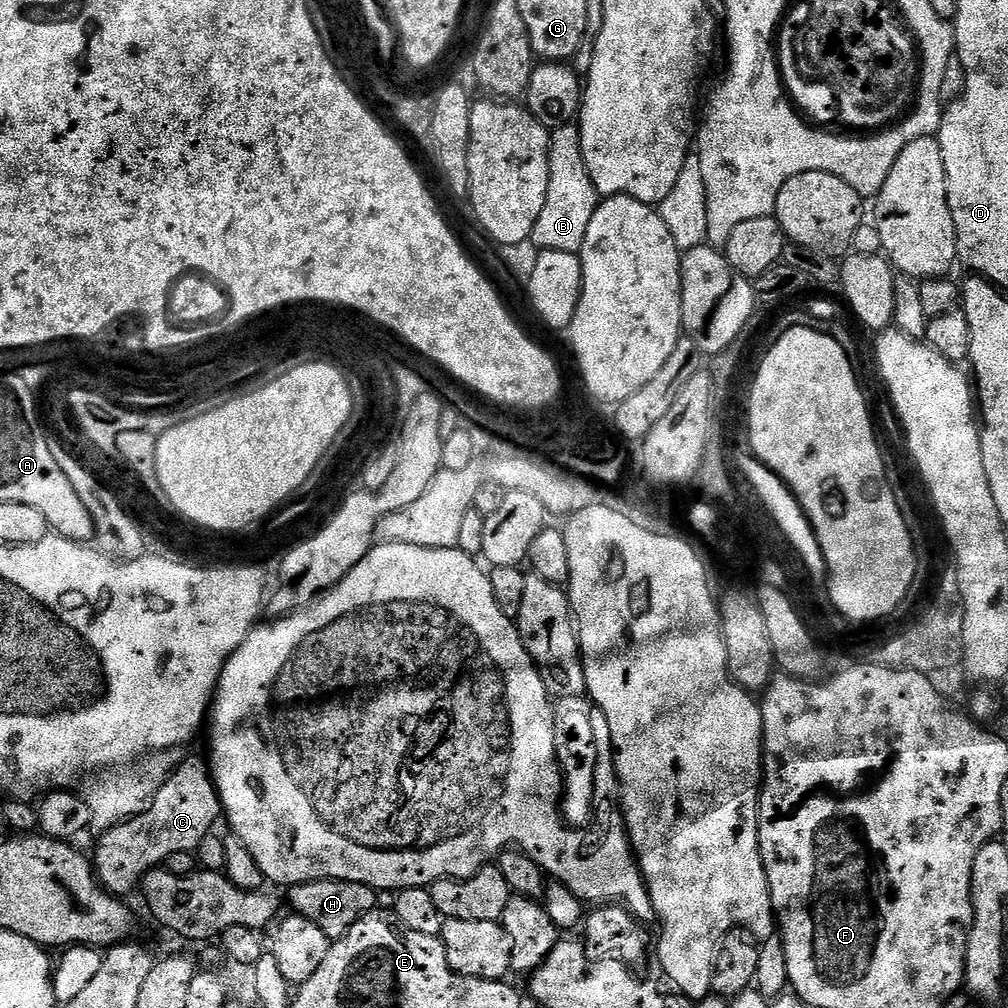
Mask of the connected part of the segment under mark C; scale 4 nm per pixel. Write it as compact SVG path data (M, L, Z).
M185 758L172 772L172 777L158 790L158 794L148 803L148 809L131 820L125 820L122 824L115 824L107 832L99 837L96 844L96 856L94 855L94 867L96 879L105 886L112 884L136 884L143 881L144 875L159 868L169 858L170 854L179 852L196 852L203 840L213 831L212 828L222 816L220 795L216 793L216 784L212 781L212 774L207 763L200 760Z

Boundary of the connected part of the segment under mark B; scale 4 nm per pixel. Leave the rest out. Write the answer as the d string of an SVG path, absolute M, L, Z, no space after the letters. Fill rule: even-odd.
M575 123L563 124L551 133L548 165L550 182L546 190L546 206L542 206L538 222L534 222L531 243L536 243L535 247L540 250L579 253L582 242L586 242L590 218L594 218L594 210L600 205L602 197L594 182L590 182L590 170L586 170L586 158L582 154L580 130Z

